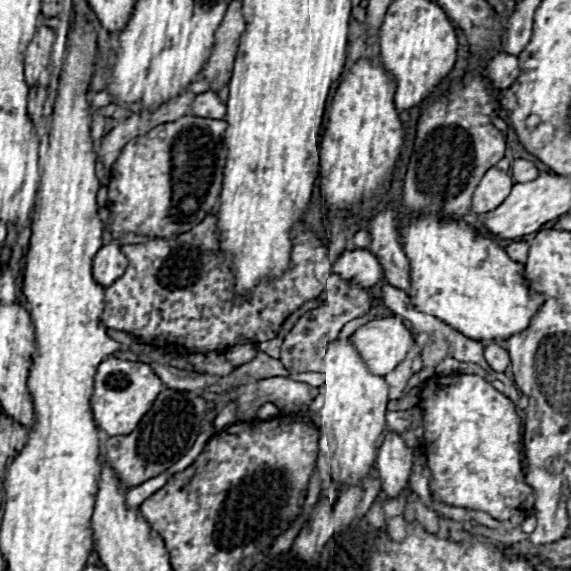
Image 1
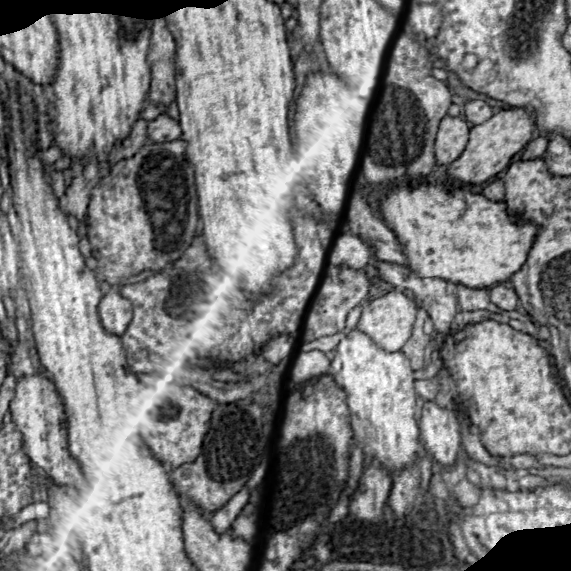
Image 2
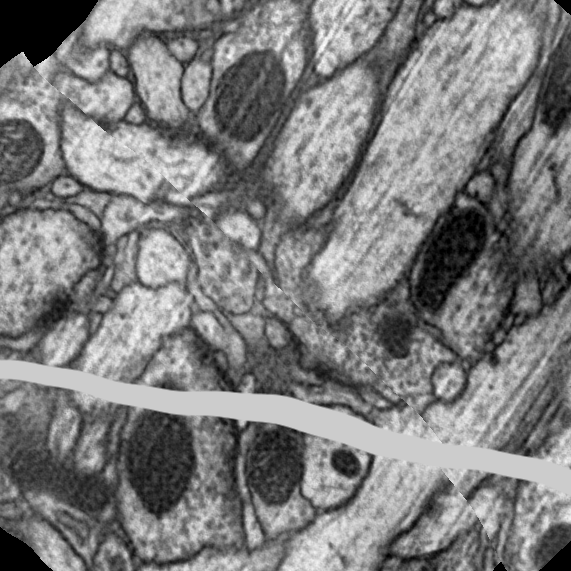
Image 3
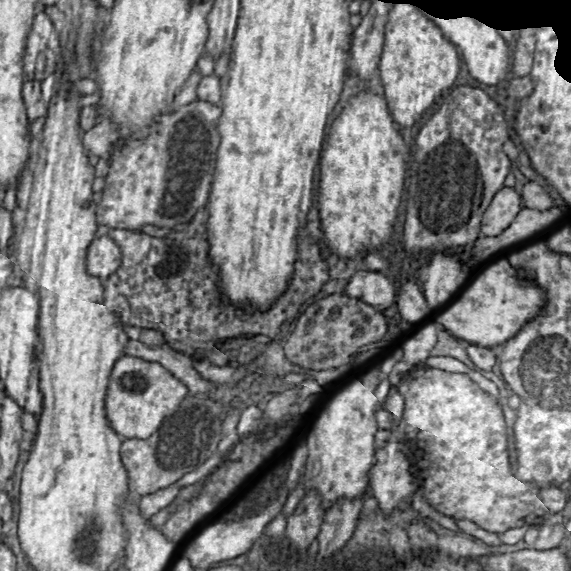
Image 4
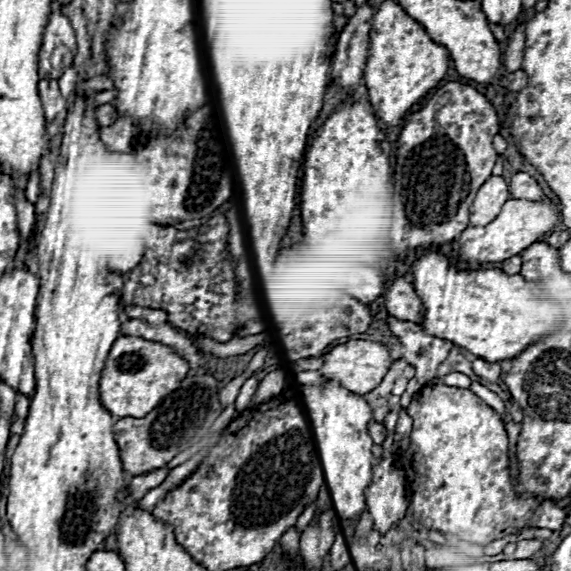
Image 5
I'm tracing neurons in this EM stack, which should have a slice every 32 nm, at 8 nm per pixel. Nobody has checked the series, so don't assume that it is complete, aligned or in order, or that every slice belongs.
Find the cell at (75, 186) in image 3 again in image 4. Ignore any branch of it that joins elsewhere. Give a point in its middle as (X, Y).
(484, 358)

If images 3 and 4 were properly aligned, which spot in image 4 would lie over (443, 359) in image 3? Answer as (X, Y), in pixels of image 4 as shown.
(123, 242)

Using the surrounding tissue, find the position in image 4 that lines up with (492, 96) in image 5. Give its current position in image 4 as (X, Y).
(504, 100)

